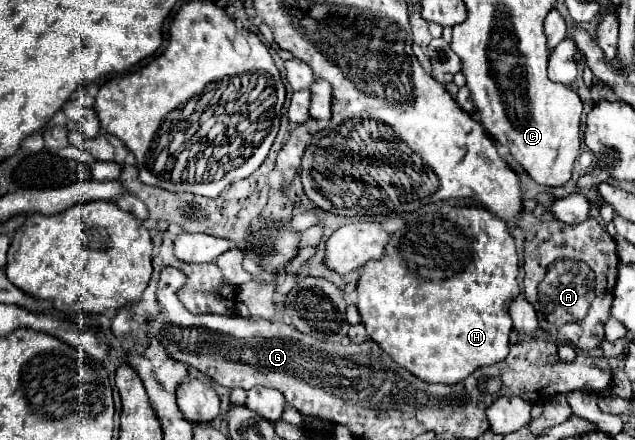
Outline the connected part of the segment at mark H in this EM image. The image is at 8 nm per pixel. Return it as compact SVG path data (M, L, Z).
M463 206L449 212L431 212L407 222L385 250L385 258L369 260L357 284L361 322L401 368L433 384L457 384L481 366L497 364L509 354L509 306L519 296L519 266L515 240L507 224L481 206Z

